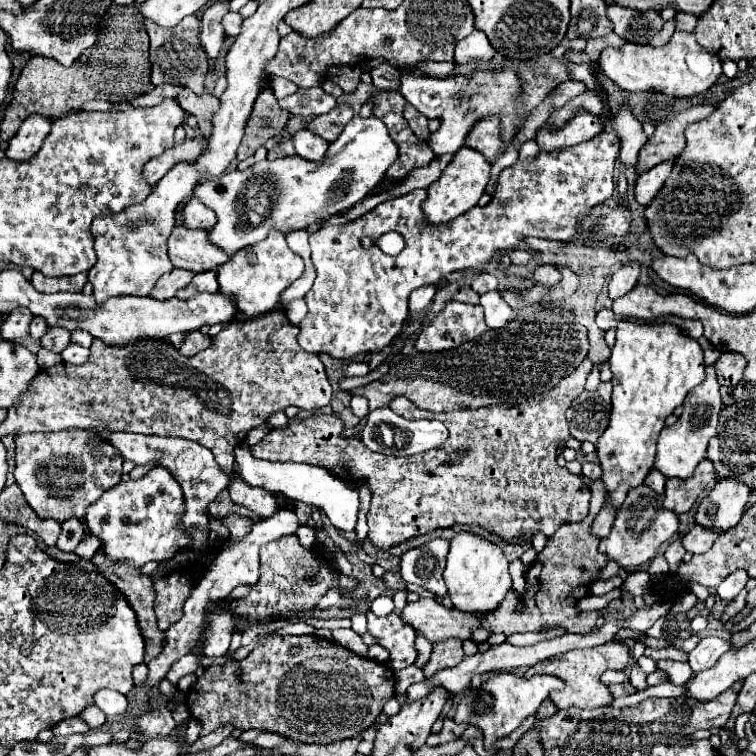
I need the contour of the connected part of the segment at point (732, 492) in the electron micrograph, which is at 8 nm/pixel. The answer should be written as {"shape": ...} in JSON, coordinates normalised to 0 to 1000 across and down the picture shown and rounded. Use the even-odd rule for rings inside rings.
{"shape":[[[950,635],[944,648],[926,661],[918,693],[947,704],[968,701],[984,680],[989,656],[992,648],[979,635]]]}

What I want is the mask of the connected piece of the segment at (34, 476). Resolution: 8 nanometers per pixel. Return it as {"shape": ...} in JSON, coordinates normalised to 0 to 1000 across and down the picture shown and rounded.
{"shape":[[[90,566],[79,571],[42,571],[42,574],[24,574],[21,577],[21,640],[26,643],[34,664],[42,669],[42,675],[53,685],[69,685],[74,690],[85,690],[90,685],[111,685],[114,669],[127,664],[143,643],[151,643],[159,638],[161,630],[161,601],[151,595],[148,587],[143,587],[132,574],[124,569],[108,569],[108,566]]]}

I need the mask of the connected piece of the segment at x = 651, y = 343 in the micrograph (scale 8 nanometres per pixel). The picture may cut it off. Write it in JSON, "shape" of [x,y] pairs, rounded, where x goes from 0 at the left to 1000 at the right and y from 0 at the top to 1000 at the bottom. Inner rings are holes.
{"shape":[[[820,426],[815,455],[807,471],[810,487],[810,548],[802,571],[791,579],[788,603],[796,616],[802,664],[820,675],[833,646],[852,638],[865,616],[868,582],[878,556],[902,537],[907,521],[931,503],[929,460],[921,450],[907,447],[889,429],[841,429]]]}

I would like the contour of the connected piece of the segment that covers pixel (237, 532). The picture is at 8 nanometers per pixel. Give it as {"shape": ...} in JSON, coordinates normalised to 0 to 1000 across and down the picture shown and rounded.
{"shape":[[[312,680],[296,685],[294,690],[302,696],[304,712],[320,712],[323,706],[328,706],[328,701],[331,701],[331,696],[333,696],[333,690],[331,690],[328,685],[320,685],[320,683],[312,683]]]}

